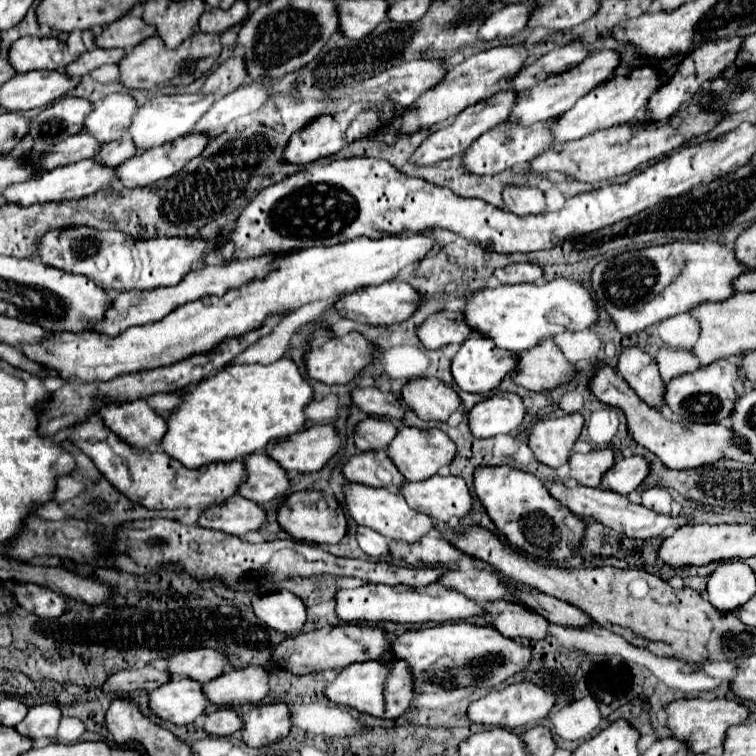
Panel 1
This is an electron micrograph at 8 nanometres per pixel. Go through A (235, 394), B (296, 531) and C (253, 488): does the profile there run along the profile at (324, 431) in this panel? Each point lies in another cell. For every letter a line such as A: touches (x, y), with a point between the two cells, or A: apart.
A: touches (284, 438)
B: apart
C: touches (275, 461)

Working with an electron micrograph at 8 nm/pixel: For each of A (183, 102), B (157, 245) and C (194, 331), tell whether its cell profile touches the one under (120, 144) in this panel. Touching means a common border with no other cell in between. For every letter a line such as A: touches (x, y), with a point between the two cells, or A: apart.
A: touches (133, 141)
B: apart
C: apart

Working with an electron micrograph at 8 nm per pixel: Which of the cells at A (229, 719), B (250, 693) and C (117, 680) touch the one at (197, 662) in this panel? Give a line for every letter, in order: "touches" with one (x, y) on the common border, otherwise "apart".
A: apart
B: touches (213, 679)
C: touches (169, 671)

